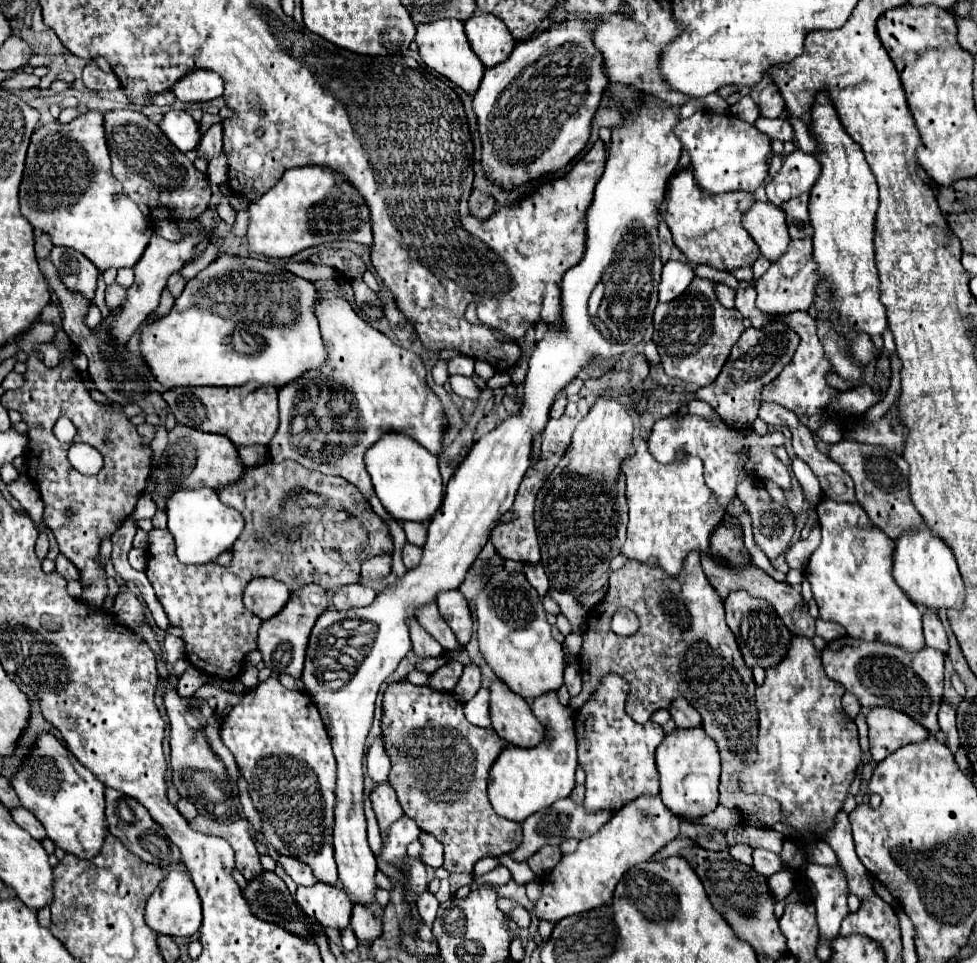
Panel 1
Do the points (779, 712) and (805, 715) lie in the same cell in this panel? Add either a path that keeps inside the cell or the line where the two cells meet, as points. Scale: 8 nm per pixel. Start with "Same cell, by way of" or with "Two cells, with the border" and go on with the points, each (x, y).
Same cell, by way of (795, 724)

